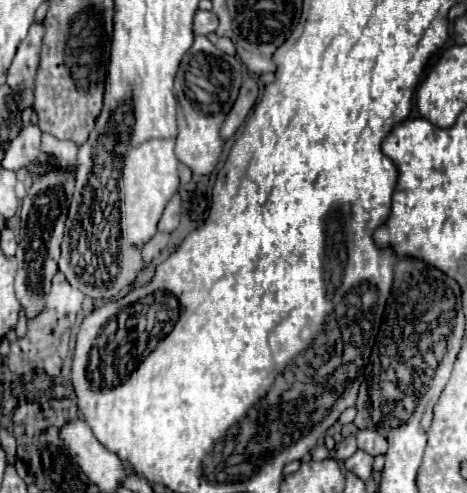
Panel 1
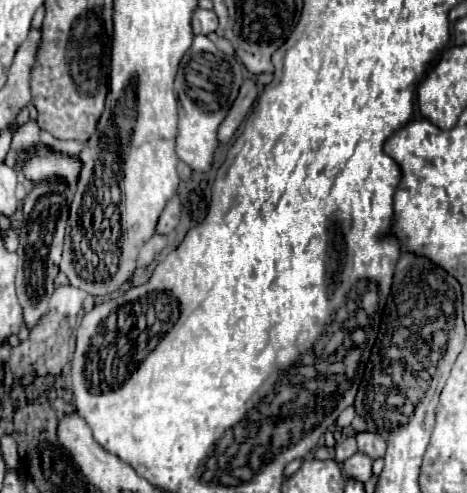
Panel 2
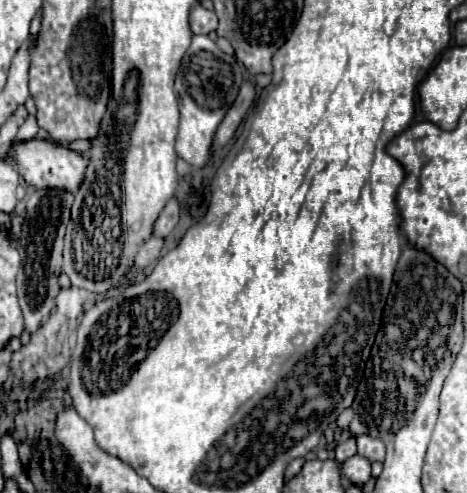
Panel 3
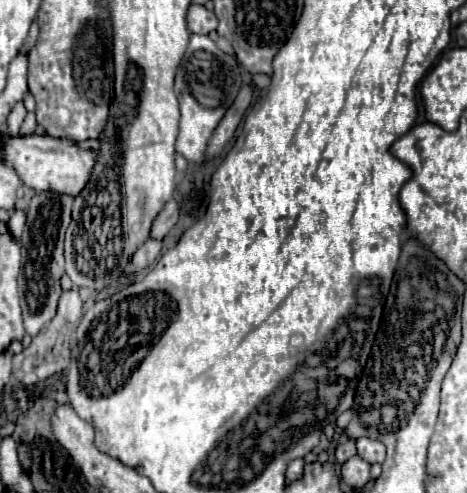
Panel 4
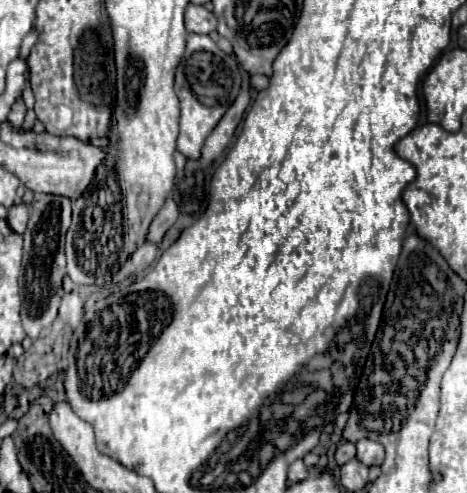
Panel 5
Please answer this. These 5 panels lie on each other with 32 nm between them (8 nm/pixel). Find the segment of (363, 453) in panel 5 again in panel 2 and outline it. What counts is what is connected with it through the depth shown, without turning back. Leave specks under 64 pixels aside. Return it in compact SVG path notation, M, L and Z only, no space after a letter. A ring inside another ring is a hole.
M360 432L360 434L356 434L356 440L358 440L358 452L364 452L372 460L384 458L386 444L384 444L382 436L370 434L370 432Z

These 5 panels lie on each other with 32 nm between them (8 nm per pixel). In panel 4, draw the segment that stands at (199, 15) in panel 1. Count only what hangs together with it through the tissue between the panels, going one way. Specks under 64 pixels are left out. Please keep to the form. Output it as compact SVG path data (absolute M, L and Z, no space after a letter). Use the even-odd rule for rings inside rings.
M190 4L188 14L186 14L186 24L192 34L208 34L208 32L216 30L218 18L214 16L214 12L206 10L204 6Z

